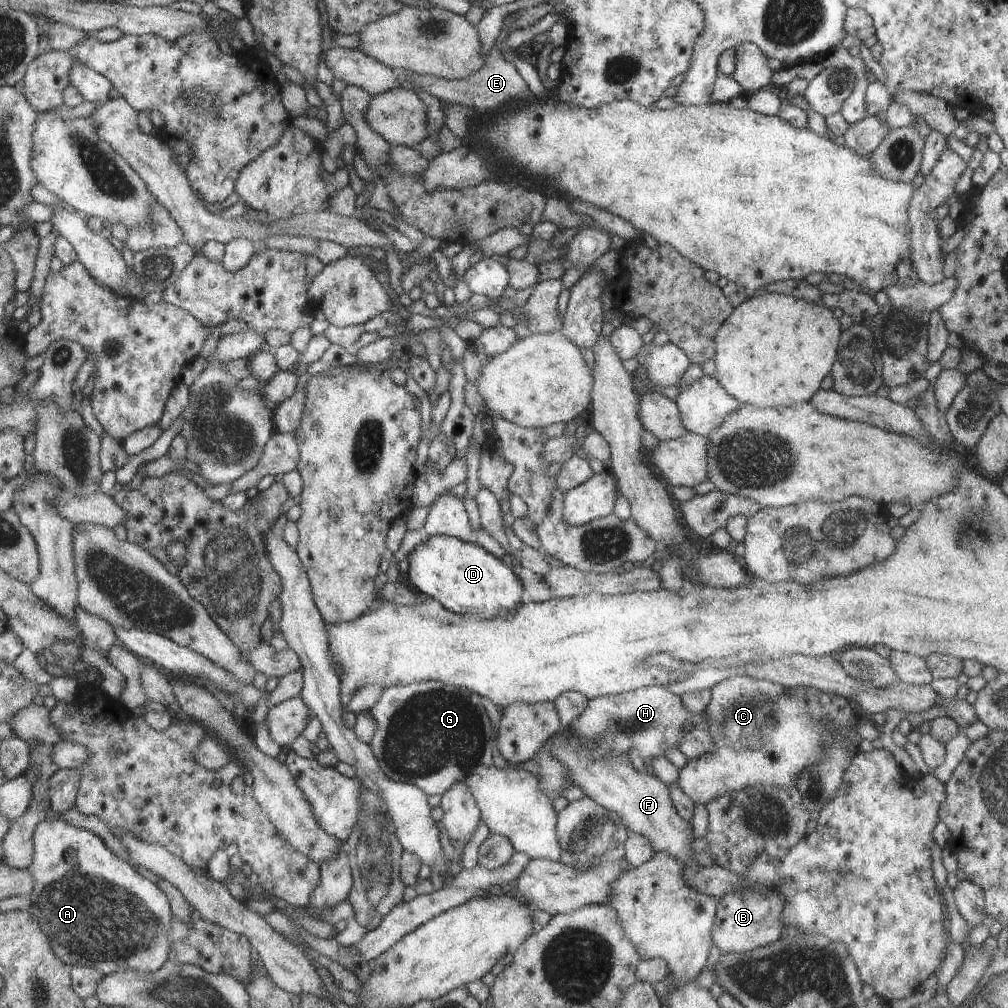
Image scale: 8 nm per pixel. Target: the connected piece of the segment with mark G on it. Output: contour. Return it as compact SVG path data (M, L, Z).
M425 681L425 682L413 682L406 685L389 685L382 690L380 694L380 700L372 706L372 708L366 708L366 714L370 714L376 722L376 732L372 736L372 741L370 742L370 750L376 758L377 764L387 778L390 778L393 782L406 782L406 784L412 784L416 788L420 788L422 792L426 792L426 795L430 797L431 795L444 795L446 790L452 790L452 786L456 782L465 782L478 806L481 814L482 821L490 830L490 834L498 834L498 836L504 836L515 852L524 852L530 860L534 859L545 859L551 862L560 863L560 844L558 844L558 838L556 836L556 826L557 826L557 813L555 812L552 804L552 799L546 796L542 792L542 784L538 782L538 779L534 774L523 770L521 767L506 767L504 769L496 768L494 766L494 746L491 745L491 738L489 736L488 724L490 724L490 702L486 698L479 697L478 694L472 693L470 690L464 689L463 687L456 687L453 685L441 684L435 681Z

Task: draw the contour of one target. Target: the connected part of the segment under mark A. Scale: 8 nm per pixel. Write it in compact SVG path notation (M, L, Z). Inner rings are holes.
M44 820L36 826L33 835L33 860L28 866L28 872L34 880L34 890L30 892L30 902L32 905L28 910L34 918L34 922L38 922L40 930L48 936L50 940L50 950L54 952L54 956L58 956L58 960L67 967L86 966L86 968L96 968L100 974L112 975L126 971L152 973L157 972L169 960L172 950L172 940L169 937L172 930L172 908L166 894L156 884L153 884L136 871L135 866L126 860L122 860L118 854L114 854L103 841L92 832L76 828L66 824L64 820Z

